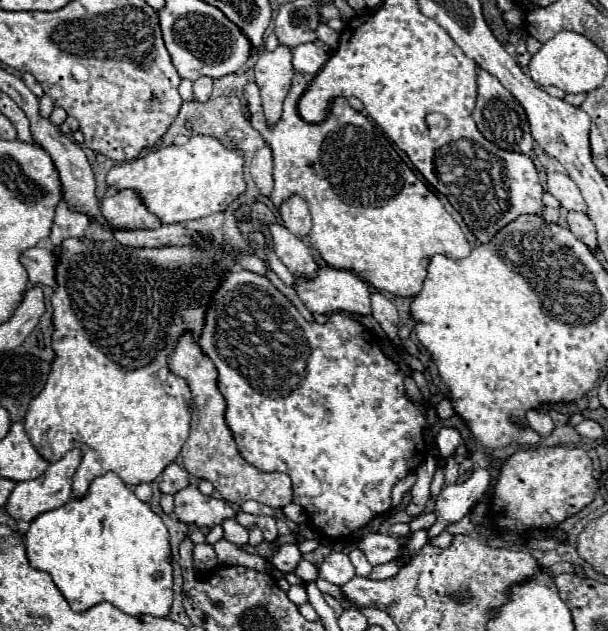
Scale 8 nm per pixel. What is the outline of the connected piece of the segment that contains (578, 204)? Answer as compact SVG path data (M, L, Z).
M549 172L547 174L547 190L561 202L563 208L587 212L587 204L583 202L583 196L581 196L577 184L567 174Z

